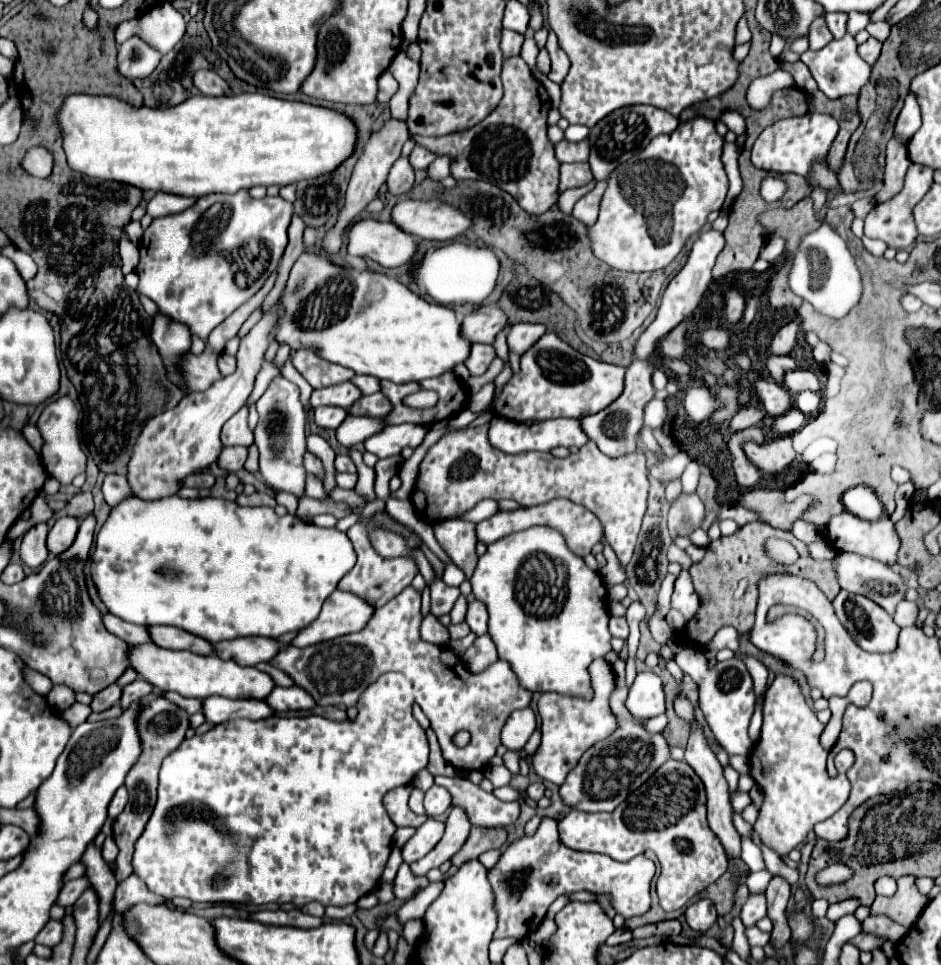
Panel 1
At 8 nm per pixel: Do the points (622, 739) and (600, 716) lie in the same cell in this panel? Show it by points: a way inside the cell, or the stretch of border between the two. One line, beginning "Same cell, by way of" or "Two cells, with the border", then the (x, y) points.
Two cells, with the border (582, 755), (596, 743), (604, 742), (604, 739), (608, 739), (619, 727), (619, 719), (612, 713), (609, 704), (612, 693), (617, 687), (616, 680)

